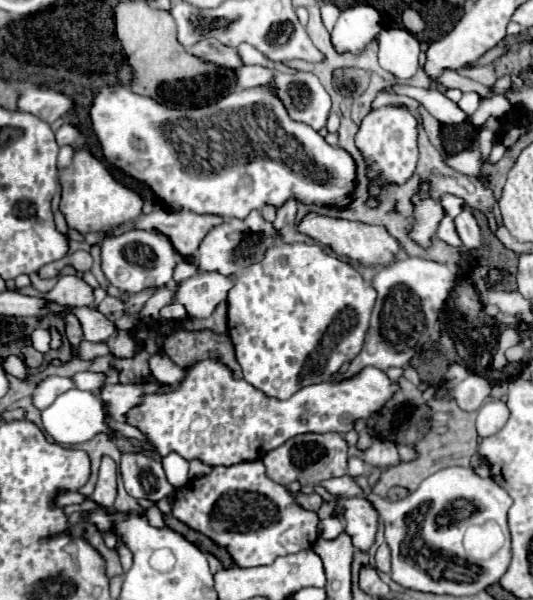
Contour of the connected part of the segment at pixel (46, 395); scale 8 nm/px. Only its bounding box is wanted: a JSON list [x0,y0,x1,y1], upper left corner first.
[34,376,74,410]

